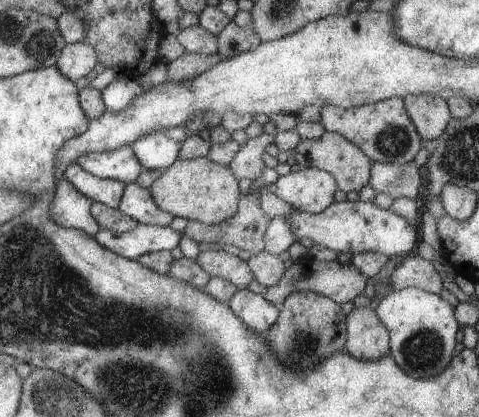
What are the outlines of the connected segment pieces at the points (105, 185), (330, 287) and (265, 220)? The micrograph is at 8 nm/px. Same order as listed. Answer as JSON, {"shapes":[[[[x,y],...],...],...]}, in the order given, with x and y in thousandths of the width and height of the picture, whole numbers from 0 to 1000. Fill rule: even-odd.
{"shapes":[[[[157,386],[134,403],[129,422],[165,463],[234,501],[244,501],[259,444],[240,429],[200,424],[177,412]]],[[[626,621],[610,626],[603,643],[591,650],[587,667],[570,686],[555,688],[547,707],[553,719],[559,719],[580,741],[589,736],[589,724],[601,705],[620,698],[653,698],[687,712],[708,731],[716,724],[733,724],[762,691],[764,681],[766,664],[754,657],[745,640],[739,640],[731,628],[708,631],[704,621],[670,628],[651,621]]],[[[518,453],[514,463],[501,463],[491,513],[466,532],[430,540],[428,535],[395,525],[388,535],[384,556],[390,568],[405,576],[411,585],[484,585],[503,600],[516,600],[524,612],[551,600],[551,556],[568,525],[562,516],[549,511],[541,496],[541,453]]]]}

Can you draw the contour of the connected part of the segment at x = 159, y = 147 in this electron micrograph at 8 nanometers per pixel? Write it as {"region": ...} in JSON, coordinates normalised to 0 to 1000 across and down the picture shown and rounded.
{"region":[[[374,300],[294,324],[271,348],[299,405],[338,410],[372,379],[392,324],[388,307]]]}

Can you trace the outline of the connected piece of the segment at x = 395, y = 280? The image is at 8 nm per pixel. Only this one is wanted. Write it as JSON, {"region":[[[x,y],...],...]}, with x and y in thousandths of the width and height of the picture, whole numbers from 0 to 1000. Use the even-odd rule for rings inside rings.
{"region":[[[866,607],[848,609],[841,626],[829,633],[810,662],[814,688],[818,695],[871,688],[916,707],[925,686],[900,631],[871,616]]]}

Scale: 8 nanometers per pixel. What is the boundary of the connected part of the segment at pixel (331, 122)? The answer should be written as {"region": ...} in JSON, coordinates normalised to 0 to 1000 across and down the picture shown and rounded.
{"region":[[[816,233],[731,261],[674,252],[668,254],[666,290],[681,314],[716,324],[729,341],[743,345],[775,388],[841,396],[858,388],[881,353],[839,233]]]}

